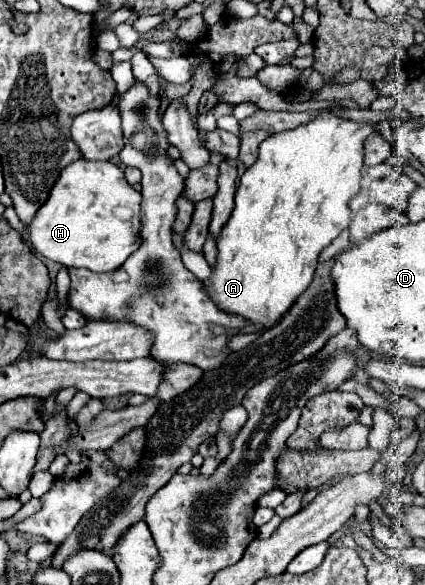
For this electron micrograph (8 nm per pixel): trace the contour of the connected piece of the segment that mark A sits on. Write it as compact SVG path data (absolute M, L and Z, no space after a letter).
M338 105L324 109L314 121L304 127L274 133L260 145L258 161L246 169L236 191L234 209L224 229L216 237L216 265L202 287L216 307L230 315L240 315L246 325L232 333L260 333L280 321L294 301L308 289L318 255L328 247L342 229L350 223L348 201L362 187L362 143L370 133L376 133L376 125L354 123L330 113Z

